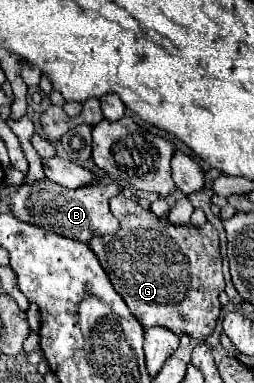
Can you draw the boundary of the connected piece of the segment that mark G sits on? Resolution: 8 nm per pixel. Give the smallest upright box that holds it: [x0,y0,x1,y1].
[88,196,224,342]

